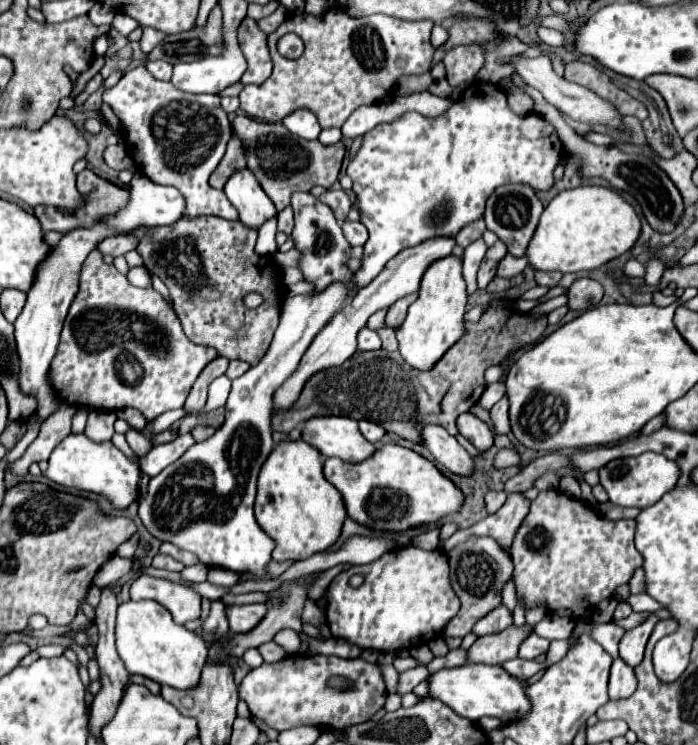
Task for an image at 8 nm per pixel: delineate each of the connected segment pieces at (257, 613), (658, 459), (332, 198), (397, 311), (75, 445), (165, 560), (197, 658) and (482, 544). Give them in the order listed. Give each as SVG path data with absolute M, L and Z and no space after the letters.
M262 603L252 605L228 605L228 625L232 633L246 633L250 631L266 613Z
M642 453L638 457L614 459L600 469L602 487L606 489L610 501L614 505L620 505L620 507L640 507L640 509L644 509L644 507L654 505L656 501L660 501L660 497L664 493L674 489L678 477L680 477L678 465L670 459L666 459L660 453Z
M328 189L328 191L324 191L318 199L320 199L322 203L326 203L326 205L334 211L334 215L336 215L336 219L338 219L340 223L346 221L348 211L350 211L350 207L352 207L352 197L350 197L350 193L346 193L344 189L338 189L338 191Z
M412 293L412 295L406 295L406 297L402 297L400 301L396 301L394 305L390 305L388 307L388 313L386 313L386 327L392 327L392 329L398 329L400 325L402 325L402 321L406 319L406 311L408 311L408 307L416 301L416 293Z
M68 435L50 455L46 477L64 487L76 487L84 491L104 493L110 497L114 507L128 507L138 499L138 465L126 459L112 441L92 443L86 435Z
M156 555L152 559L152 567L156 567L156 569L168 569L168 571L182 571L184 569L184 565L178 563L178 561L174 561L170 555Z
M150 599L126 601L118 605L116 649L132 675L144 675L160 685L170 685L176 689L196 687L200 671L208 659L206 643L192 631L176 625L170 611Z
M472 537L466 543L454 547L448 553L450 561L450 583L454 593L458 595L462 607L444 629L444 635L450 637L464 637L472 631L474 623L488 615L488 611L494 611L502 603L502 587L512 579L512 559L508 551L504 551L492 537Z

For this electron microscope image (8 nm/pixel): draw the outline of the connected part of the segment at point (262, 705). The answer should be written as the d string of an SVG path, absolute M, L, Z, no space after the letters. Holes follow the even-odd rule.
M290 655L278 663L262 663L252 669L238 687L240 699L248 703L250 713L264 719L272 729L292 729L298 725L332 725L346 727L366 723L384 707L386 683L378 665L364 659L340 659L324 655ZM330 675L342 675L354 681L352 691L336 691L324 687Z

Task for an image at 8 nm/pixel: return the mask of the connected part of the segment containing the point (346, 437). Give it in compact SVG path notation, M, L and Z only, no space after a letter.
M318 417L308 419L302 427L302 439L310 445L314 445L324 457L338 457L348 463L360 463L376 453L376 445L368 443L364 435L358 431L358 421L350 417Z

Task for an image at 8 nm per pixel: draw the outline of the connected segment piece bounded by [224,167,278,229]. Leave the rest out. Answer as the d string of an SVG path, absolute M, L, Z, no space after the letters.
M248 167L236 171L228 179L224 193L226 193L228 201L238 209L240 221L248 227L258 229L266 219L270 219L278 213L274 209L272 199L268 199L268 195L260 187L256 175L252 175L252 171Z

